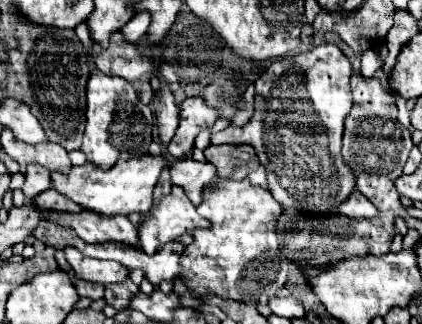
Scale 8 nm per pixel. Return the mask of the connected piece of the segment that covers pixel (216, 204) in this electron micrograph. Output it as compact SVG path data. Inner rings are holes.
M215 178L213 186L203 190L203 202L197 206L199 214L211 222L209 230L201 230L193 234L193 244L189 244L181 254L183 272L181 278L185 286L195 296L215 294L221 298L241 300L245 304L267 304L267 300L277 294L279 288L285 286L289 260L281 258L279 248L279 232L277 220L283 216L283 206L273 198L273 194L265 188L251 186L249 180L233 180L233 178Z

